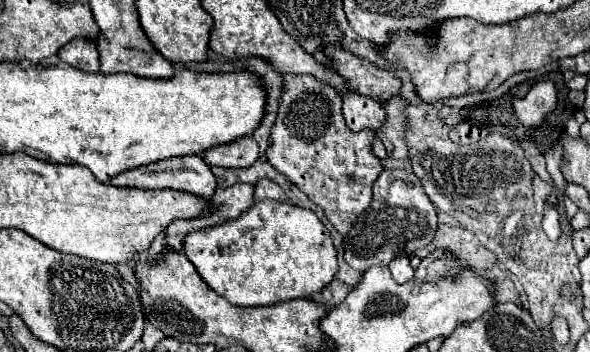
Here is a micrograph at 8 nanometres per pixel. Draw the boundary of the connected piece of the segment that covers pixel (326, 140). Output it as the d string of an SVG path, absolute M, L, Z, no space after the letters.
M286 74L284 76L284 92L278 106L278 116L270 132L270 146L266 150L266 160L284 174L294 186L298 186L314 204L318 204L324 212L328 222L346 236L358 216L370 206L372 202L372 182L384 170L380 158L372 154L372 138L374 132L362 130L352 132L346 128L342 116L342 96L330 84L316 80L312 74Z

